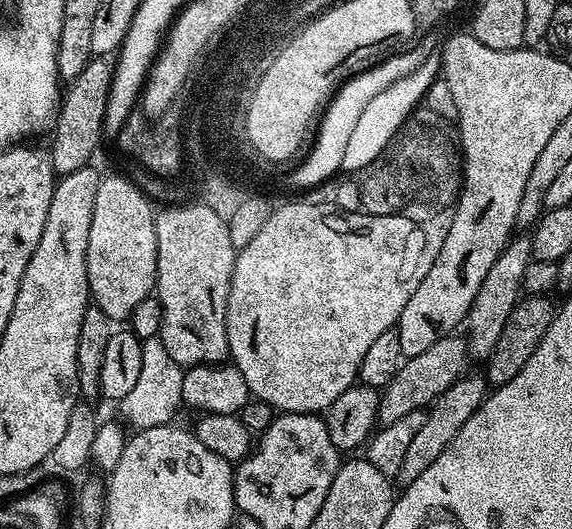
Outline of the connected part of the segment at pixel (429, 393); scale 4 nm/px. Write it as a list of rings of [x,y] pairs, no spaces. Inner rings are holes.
[[[457,331],[448,333],[446,337],[427,347],[423,355],[402,360],[395,379],[391,379],[391,383],[381,393],[377,412],[378,426],[390,425],[403,419],[403,415],[411,415],[411,411],[432,406],[441,393],[447,391],[447,387],[451,387],[462,377],[466,372],[465,364],[470,364],[470,361],[468,336]]]

